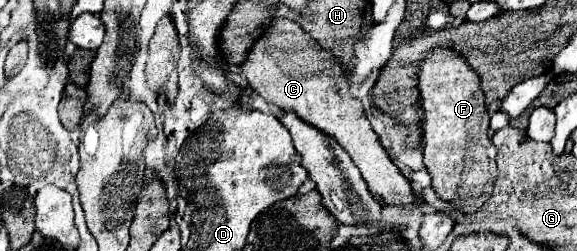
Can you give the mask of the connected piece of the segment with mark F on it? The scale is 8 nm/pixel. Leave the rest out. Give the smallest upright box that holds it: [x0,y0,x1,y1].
[419,49,497,213]

